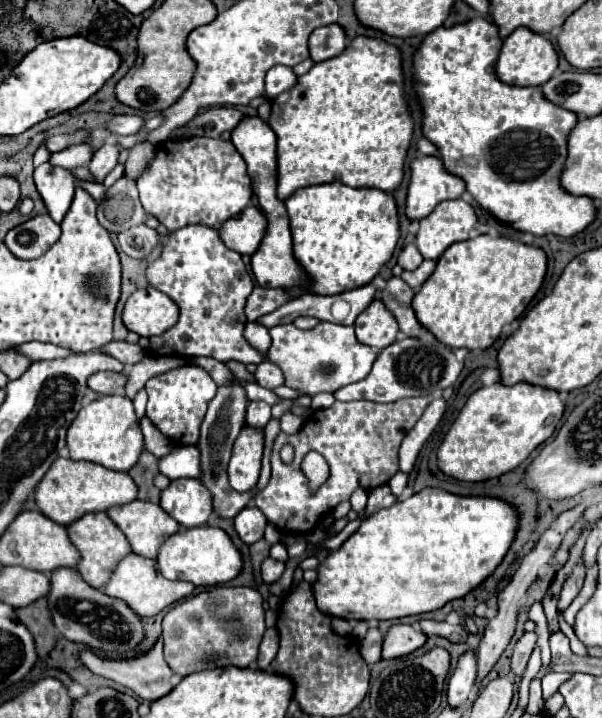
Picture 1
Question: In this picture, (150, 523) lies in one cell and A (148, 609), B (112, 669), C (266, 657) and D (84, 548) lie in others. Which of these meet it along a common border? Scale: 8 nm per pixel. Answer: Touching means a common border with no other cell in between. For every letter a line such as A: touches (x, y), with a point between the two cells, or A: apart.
A: touches (142, 555)
B: apart
C: apart
D: touches (120, 530)

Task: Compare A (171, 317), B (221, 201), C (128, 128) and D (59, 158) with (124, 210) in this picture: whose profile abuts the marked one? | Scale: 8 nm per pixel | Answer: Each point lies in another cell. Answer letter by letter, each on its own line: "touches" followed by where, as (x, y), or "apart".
A: apart
B: touches (139, 199)
C: apart
D: apart

